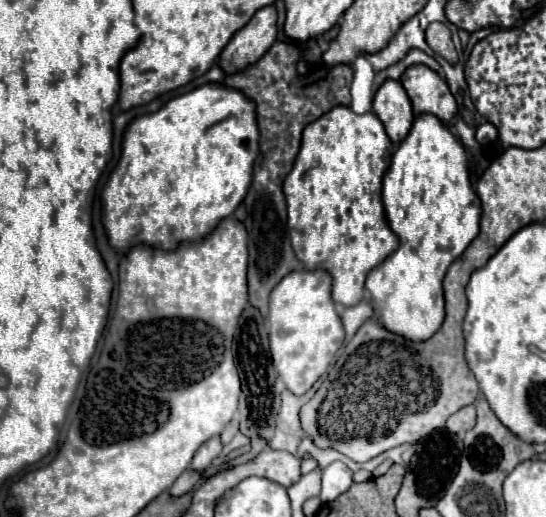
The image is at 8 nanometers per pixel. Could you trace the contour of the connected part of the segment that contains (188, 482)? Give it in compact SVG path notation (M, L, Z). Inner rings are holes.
M186 469L186 471L176 479L176 483L172 485L170 493L172 493L172 495L182 495L182 493L190 491L190 489L194 487L194 483L200 479L202 473L204 473L202 469L200 469L200 471L196 471L196 469Z

